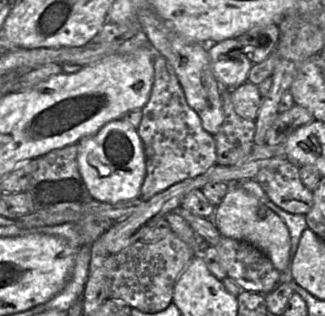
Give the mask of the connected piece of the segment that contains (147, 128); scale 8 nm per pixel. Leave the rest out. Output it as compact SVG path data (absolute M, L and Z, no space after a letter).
M155 54L154 82L150 98L141 112L141 122L136 130L144 145L146 175L140 199L148 200L171 185L201 175L217 164L214 136L202 127L199 116L187 103L173 67L160 54Z

